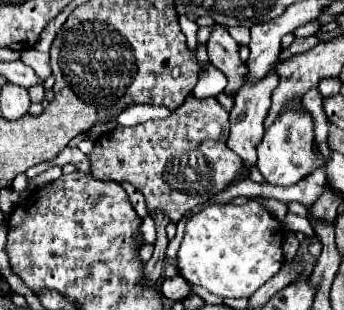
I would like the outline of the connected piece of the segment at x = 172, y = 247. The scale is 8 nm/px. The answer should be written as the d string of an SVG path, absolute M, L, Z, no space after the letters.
M184 217L178 222L177 229L176 229L176 235L173 240L169 242L169 245L167 247L165 256L170 259L176 259L177 257L177 252L179 250L180 244L182 242L184 232L185 232L185 227L186 227L186 222L188 222L190 218Z

